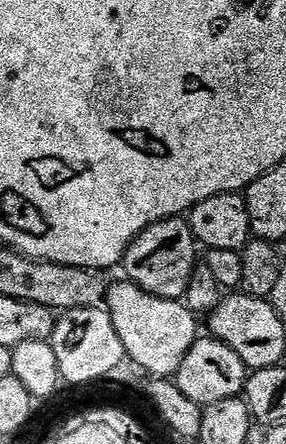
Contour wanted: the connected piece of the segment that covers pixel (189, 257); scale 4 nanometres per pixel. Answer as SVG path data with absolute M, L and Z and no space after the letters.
M186 217L166 218L149 228L145 228L129 244L123 253L121 270L126 277L158 298L182 299L189 288L190 277L193 276L197 257L197 243L191 231L190 221Z

